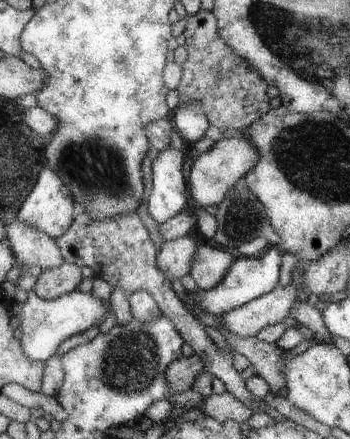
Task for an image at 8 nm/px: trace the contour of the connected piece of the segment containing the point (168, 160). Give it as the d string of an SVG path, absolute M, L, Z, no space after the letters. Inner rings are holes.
M171 146L160 150L151 163L146 211L158 224L174 217L187 205L182 163L181 149Z

